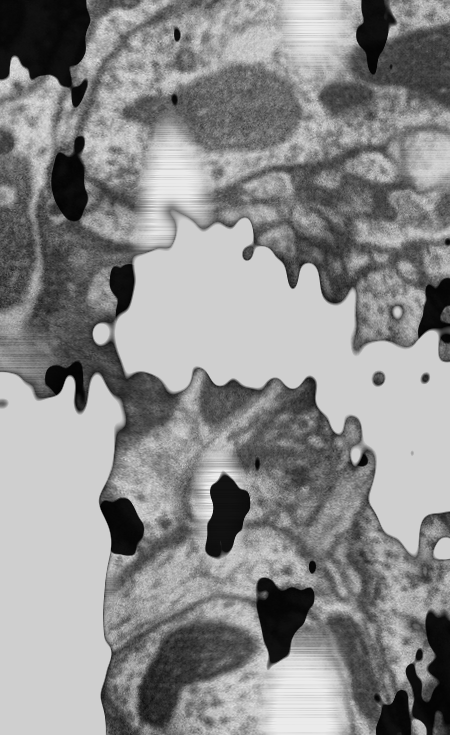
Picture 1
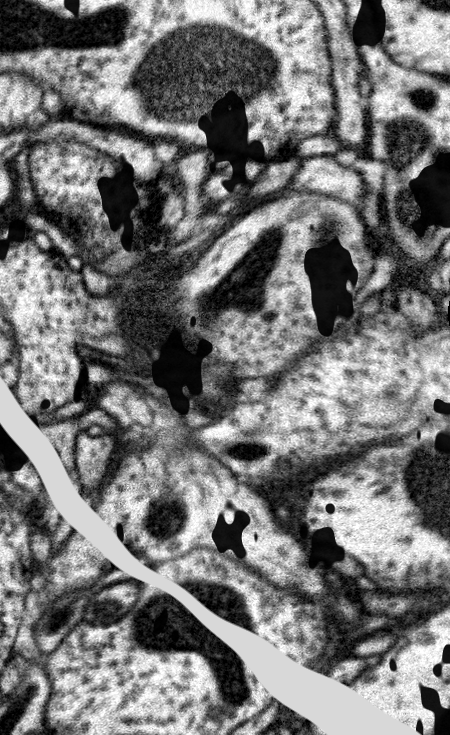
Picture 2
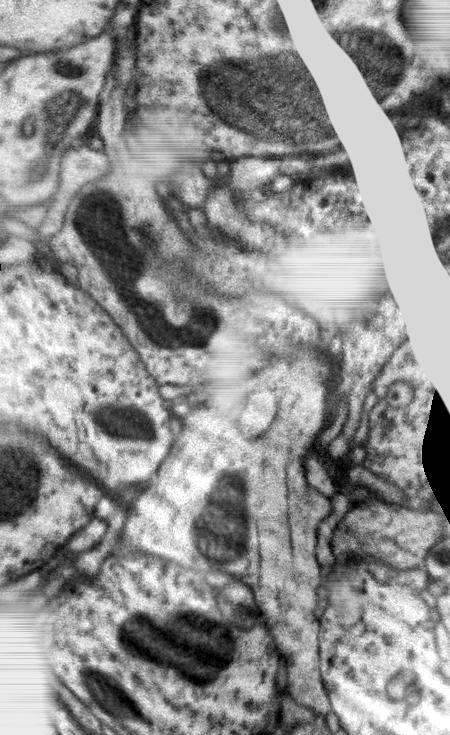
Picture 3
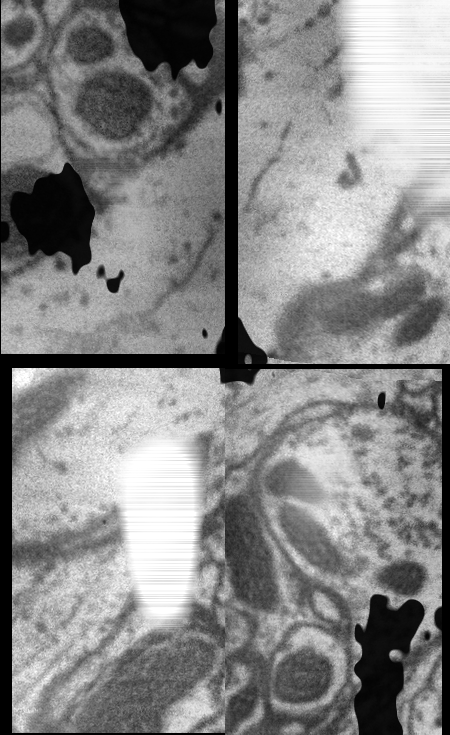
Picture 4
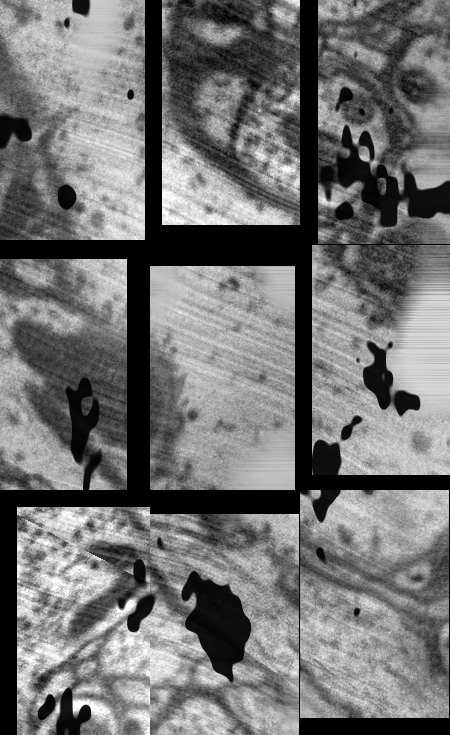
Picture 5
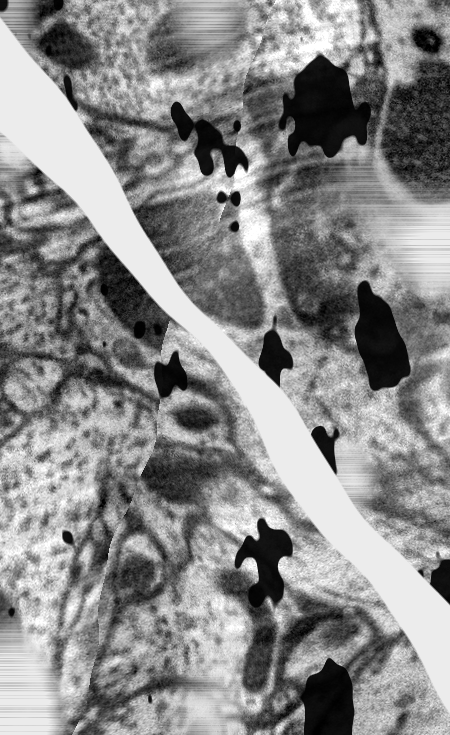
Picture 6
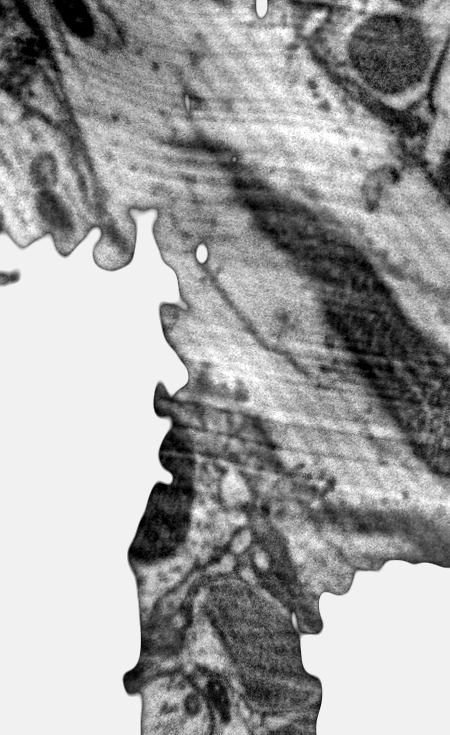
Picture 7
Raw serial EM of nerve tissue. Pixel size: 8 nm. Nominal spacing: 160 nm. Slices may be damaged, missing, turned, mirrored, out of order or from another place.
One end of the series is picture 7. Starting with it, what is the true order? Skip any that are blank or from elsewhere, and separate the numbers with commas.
7, 4, 5, 6, 1, 2, 3

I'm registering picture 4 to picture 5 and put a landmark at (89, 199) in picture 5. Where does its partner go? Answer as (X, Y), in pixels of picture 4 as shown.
(348, 159)

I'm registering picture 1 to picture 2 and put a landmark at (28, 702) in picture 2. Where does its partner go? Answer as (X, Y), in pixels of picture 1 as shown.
(362, 724)

